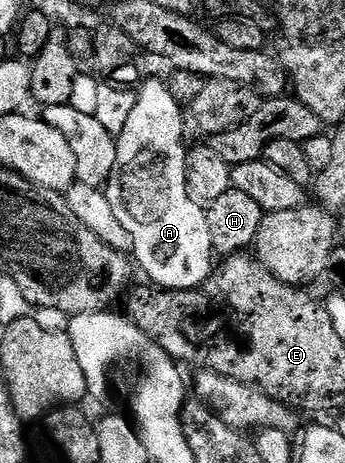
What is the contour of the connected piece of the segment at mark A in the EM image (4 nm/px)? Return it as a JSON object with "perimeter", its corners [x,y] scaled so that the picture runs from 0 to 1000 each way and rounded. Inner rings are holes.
{"perimeter":[[[441,168],[432,173],[429,179],[420,181],[409,194],[400,194],[394,203],[394,222],[388,225],[388,238],[377,242],[377,251],[365,257],[365,276],[354,276],[354,285],[336,298],[336,343],[330,346],[330,371],[313,384],[313,400],[299,404],[299,415],[307,425],[319,432],[319,451],[330,458],[330,467],[342,475],[342,484],[354,484],[354,492],[365,492],[365,501],[377,501],[377,518],[383,521],[383,538],[380,546],[388,551],[394,549],[391,564],[400,568],[406,564],[406,575],[412,581],[429,590],[426,607],[432,611],[449,613],[455,620],[481,624],[481,626],[562,626],[571,618],[583,618],[586,611],[600,605],[603,594],[614,590],[620,581],[620,564],[614,566],[614,557],[620,559],[620,542],[614,538],[614,529],[609,527],[609,492],[603,490],[603,467],[600,460],[577,445],[574,441],[562,441],[562,432],[551,432],[551,423],[545,421],[545,408],[539,406],[539,337],[545,335],[545,324],[539,322],[539,313],[533,315],[533,255],[539,263],[539,246],[536,240],[528,235],[519,220],[504,216],[504,207],[493,207],[493,199],[487,197],[487,179],[484,175],[467,173],[464,177],[452,168]]]}

